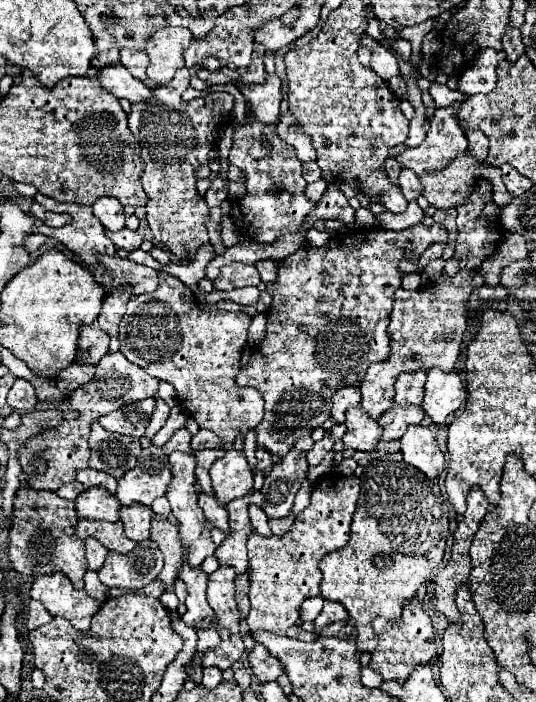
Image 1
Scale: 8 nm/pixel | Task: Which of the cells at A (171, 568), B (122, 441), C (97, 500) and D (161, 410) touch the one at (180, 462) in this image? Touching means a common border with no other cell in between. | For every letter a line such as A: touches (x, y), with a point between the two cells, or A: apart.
A: touches (179, 536)
B: apart
C: apart
D: apart

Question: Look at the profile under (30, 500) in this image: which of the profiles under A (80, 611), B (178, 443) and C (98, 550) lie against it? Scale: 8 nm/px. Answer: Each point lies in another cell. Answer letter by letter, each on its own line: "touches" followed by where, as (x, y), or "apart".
A: touches (63, 575)
B: apart
C: touches (85, 555)

